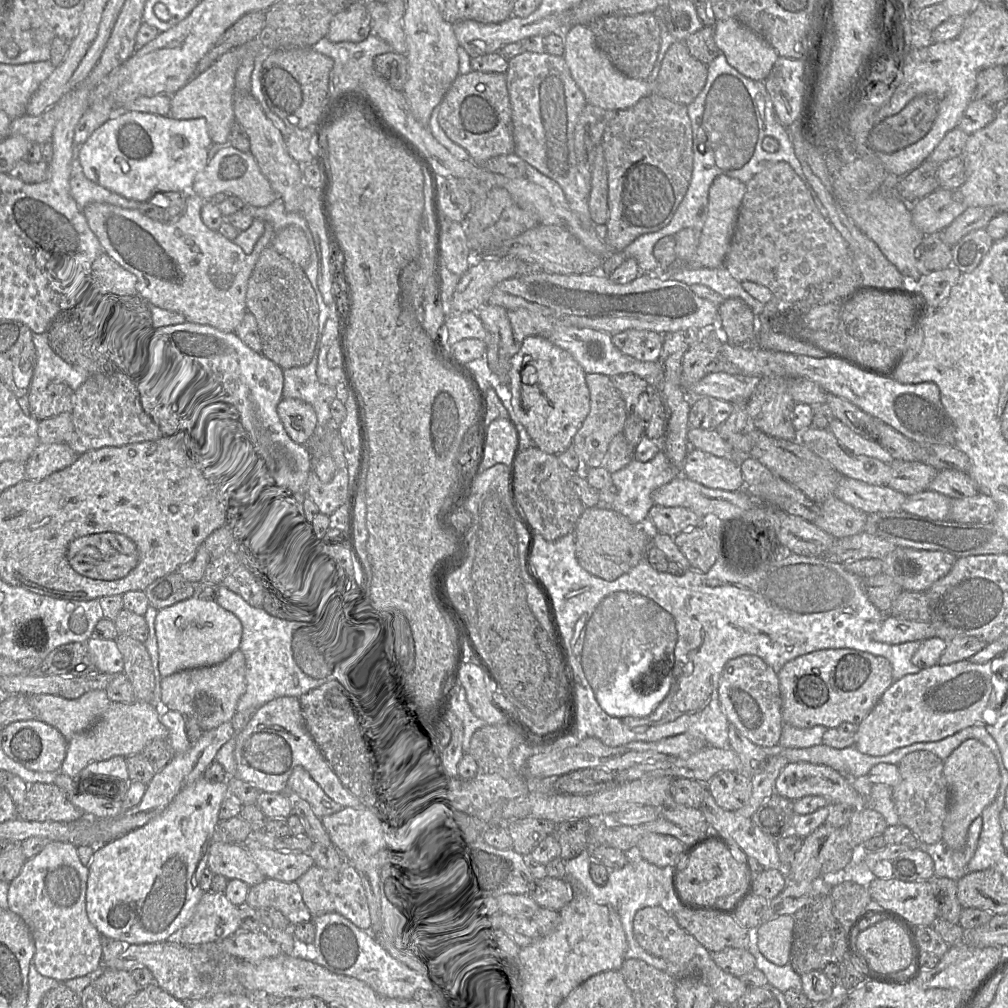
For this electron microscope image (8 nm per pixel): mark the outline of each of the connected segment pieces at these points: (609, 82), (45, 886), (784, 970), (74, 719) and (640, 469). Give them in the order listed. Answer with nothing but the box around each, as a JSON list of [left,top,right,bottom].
[[563,26,650,111],[7,842,102,981],[748,932,802,993],[26,690,112,742],[610,449,680,525]]

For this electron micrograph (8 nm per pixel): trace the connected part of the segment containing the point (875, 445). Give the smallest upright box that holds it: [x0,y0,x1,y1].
[829,419,894,464]

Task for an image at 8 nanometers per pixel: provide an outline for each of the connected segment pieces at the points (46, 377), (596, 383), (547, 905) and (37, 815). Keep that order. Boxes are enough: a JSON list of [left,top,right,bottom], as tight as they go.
[[27,332,90,395],[572,374,626,469],[528,877,573,912],[18,783,84,822]]

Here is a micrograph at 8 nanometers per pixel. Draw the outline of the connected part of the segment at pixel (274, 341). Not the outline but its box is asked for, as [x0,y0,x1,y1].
[246,247,319,371]

